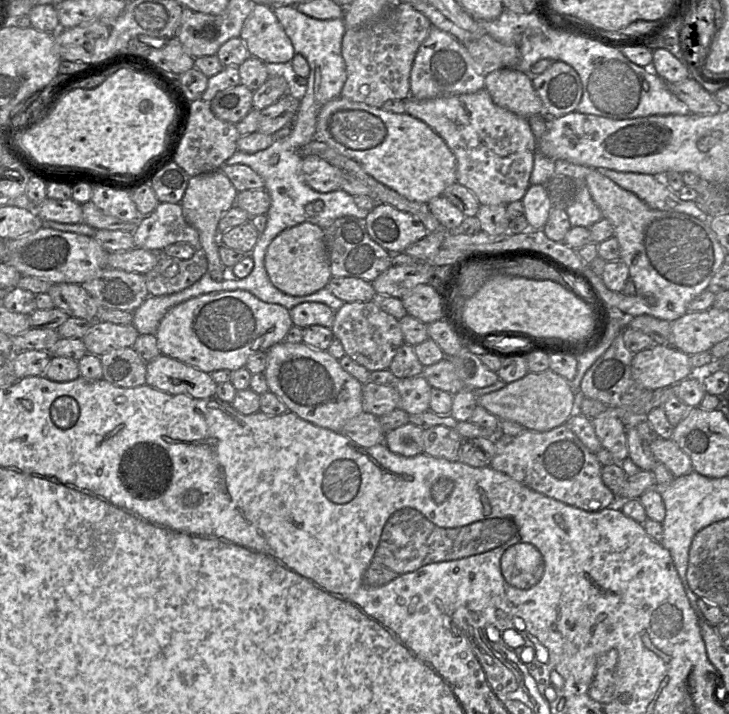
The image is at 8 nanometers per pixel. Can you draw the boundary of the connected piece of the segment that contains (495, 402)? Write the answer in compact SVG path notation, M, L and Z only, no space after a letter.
M550 368L543 372L528 372L524 377L507 383L503 388L477 396L481 405L498 419L518 422L526 429L549 431L565 424L577 411L577 394L572 384Z

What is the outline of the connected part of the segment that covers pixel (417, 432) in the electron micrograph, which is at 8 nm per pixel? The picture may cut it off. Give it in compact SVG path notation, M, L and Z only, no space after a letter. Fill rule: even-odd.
M409 422L386 433L384 443L395 454L414 457L423 453L422 431Z

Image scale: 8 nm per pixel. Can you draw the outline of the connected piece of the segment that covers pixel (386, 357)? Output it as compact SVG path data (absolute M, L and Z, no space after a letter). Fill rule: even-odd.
M372 300L345 302L335 312L330 329L334 338L341 342L345 354L369 371L389 369L397 350L404 343L399 320L382 310Z

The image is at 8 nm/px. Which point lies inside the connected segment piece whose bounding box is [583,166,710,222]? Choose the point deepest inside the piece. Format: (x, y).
(652, 190)

